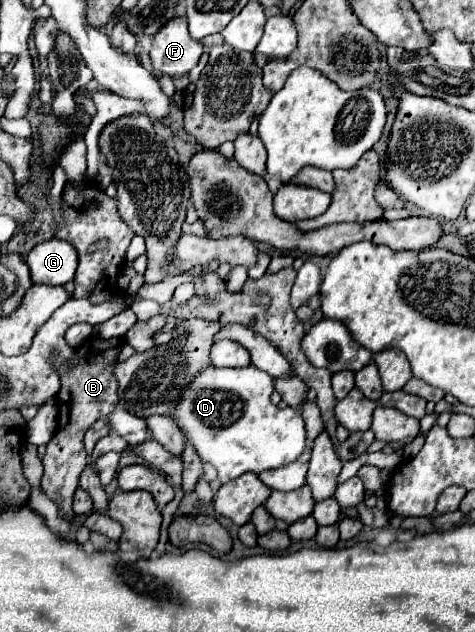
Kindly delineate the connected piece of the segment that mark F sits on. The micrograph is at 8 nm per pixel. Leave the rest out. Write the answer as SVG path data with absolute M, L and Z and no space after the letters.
M185 18L169 20L155 36L151 46L151 62L157 74L183 76L201 58L201 42L193 40Z

